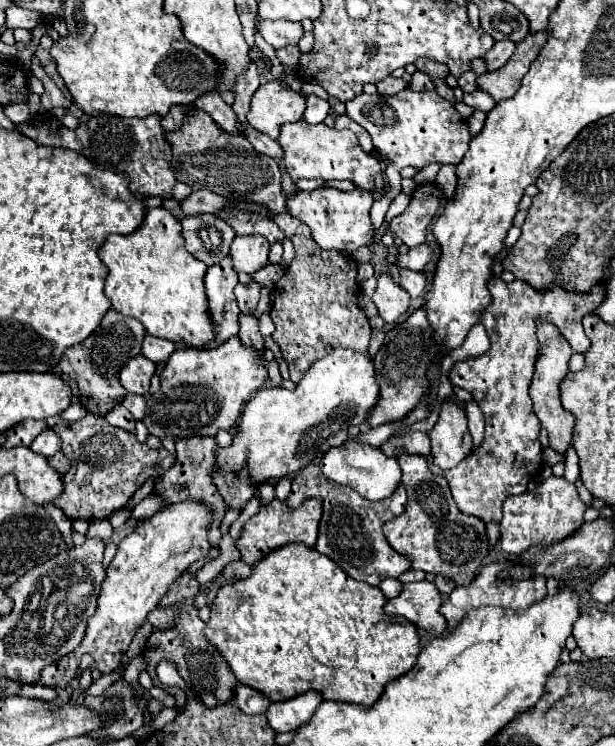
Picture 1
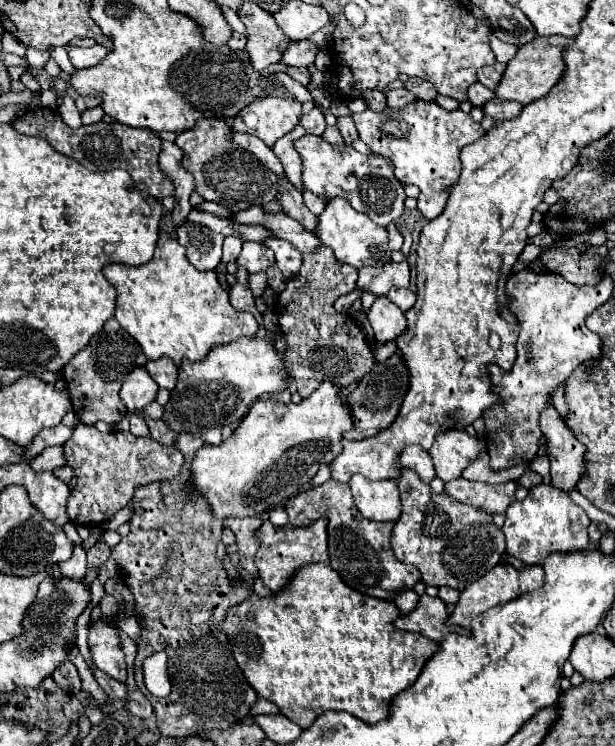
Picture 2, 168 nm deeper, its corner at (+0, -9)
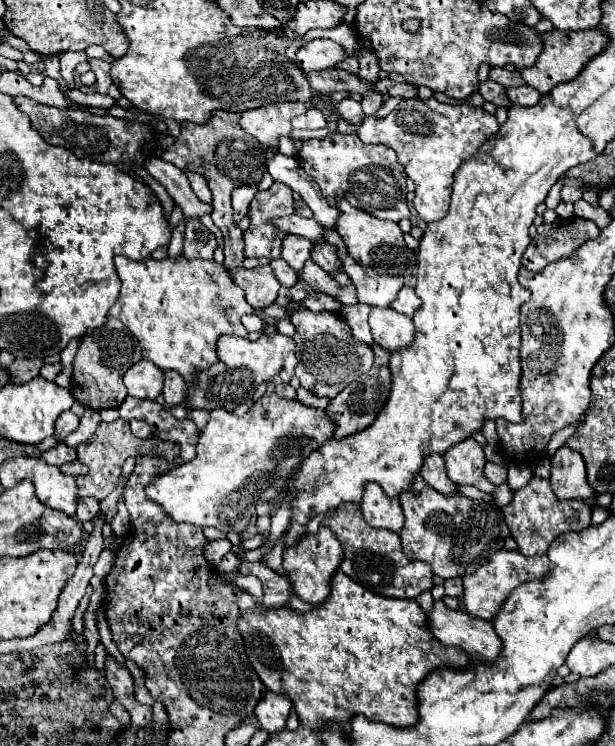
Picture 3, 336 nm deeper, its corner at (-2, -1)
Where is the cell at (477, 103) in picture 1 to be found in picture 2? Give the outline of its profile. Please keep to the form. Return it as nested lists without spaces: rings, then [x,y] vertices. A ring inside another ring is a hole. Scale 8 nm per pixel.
[[[492,98],[484,106],[484,112],[486,112],[486,116],[490,116],[494,120],[510,120],[510,118],[516,118],[522,112],[522,108],[524,108],[524,104],[518,104],[516,100]]]

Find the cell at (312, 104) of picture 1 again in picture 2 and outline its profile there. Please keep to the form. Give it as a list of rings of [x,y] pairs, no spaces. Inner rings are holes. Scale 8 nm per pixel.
[[[312,108],[312,112],[308,112],[308,114],[302,114],[300,124],[304,126],[304,130],[306,130],[308,134],[314,134],[314,136],[322,136],[322,132],[326,130],[324,114],[322,114],[322,110],[318,110],[318,108]]]

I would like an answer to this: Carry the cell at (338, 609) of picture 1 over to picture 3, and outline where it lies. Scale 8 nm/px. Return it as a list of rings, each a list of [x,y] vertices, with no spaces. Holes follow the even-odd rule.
[[[340,570],[330,578],[328,598],[316,604],[310,612],[296,614],[286,606],[274,612],[260,614],[262,620],[268,620],[270,616],[270,622],[264,628],[258,626],[258,636],[244,616],[238,620],[244,648],[262,684],[272,692],[286,694],[298,712],[300,724],[312,730],[318,730],[328,720],[346,726],[354,714],[364,714],[368,720],[394,726],[414,724],[418,718],[416,684],[422,682],[428,672],[440,666],[464,668],[470,662],[470,656],[464,650],[456,646],[442,646],[430,632],[422,628],[426,618],[416,600],[396,600],[372,594],[352,578],[344,576]]]

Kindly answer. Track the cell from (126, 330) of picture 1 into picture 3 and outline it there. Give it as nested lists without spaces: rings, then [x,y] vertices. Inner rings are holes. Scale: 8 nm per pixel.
[[[108,318],[104,326],[88,332],[80,340],[80,346],[74,358],[74,376],[72,376],[74,398],[92,410],[118,408],[126,398],[122,376],[140,358],[142,358],[142,348],[138,340],[132,336],[132,332],[128,332],[128,328],[120,320]]]

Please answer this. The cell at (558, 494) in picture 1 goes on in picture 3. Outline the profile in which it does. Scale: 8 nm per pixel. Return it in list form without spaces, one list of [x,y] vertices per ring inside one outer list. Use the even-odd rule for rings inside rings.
[[[534,476],[522,490],[516,490],[512,502],[502,508],[510,534],[524,556],[546,554],[550,542],[564,532],[582,532],[590,526],[590,512],[590,506],[582,500],[568,500],[562,504],[552,492],[548,480],[538,476]]]

